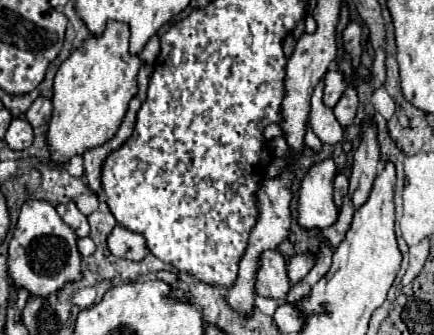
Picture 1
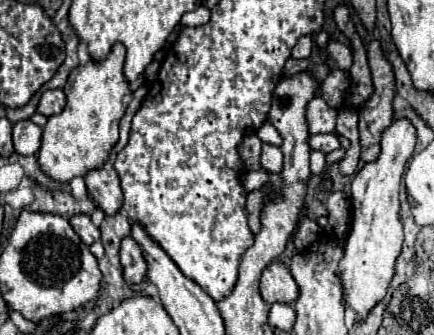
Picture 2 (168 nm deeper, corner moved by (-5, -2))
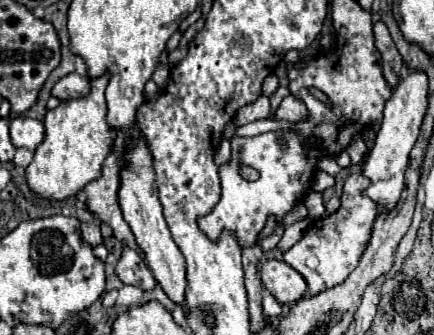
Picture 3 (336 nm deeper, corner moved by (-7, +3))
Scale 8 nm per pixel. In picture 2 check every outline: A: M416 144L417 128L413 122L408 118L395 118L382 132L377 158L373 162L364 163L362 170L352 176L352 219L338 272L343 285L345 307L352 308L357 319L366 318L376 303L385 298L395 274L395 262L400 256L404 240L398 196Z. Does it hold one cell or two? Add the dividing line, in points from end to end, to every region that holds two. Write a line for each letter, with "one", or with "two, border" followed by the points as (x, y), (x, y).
A: one

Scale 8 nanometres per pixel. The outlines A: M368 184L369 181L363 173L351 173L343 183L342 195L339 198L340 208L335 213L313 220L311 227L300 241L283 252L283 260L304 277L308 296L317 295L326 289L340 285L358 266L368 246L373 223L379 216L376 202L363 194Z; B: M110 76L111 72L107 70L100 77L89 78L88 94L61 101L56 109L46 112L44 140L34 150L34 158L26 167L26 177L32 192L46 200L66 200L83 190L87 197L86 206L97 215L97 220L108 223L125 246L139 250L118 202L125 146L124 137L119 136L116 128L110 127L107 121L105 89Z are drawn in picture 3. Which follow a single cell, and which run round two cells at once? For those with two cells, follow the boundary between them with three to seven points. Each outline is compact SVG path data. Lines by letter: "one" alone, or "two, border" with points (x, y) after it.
A: one
B: two, border (119, 136), (103, 160), (100, 174), (90, 180), (83, 189)

